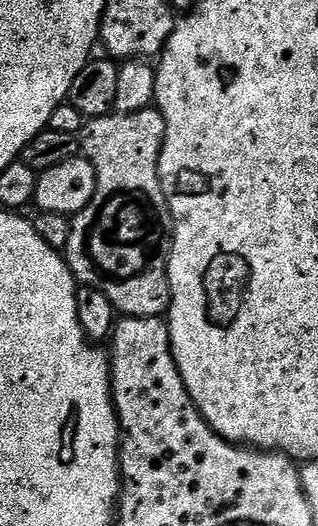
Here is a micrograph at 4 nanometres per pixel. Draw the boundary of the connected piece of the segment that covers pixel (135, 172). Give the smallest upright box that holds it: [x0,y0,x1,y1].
[63,106,172,317]

